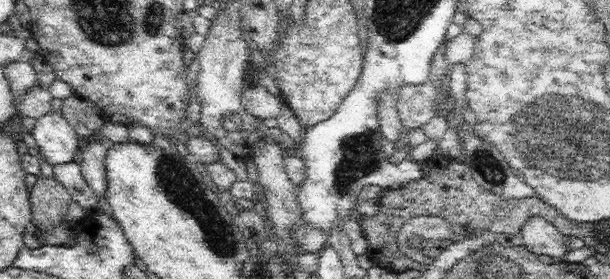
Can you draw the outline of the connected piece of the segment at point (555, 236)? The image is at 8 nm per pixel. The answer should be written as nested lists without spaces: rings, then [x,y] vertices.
[[[539,215],[529,217],[518,232],[523,237],[523,245],[538,256],[563,257],[569,251],[561,231]]]

